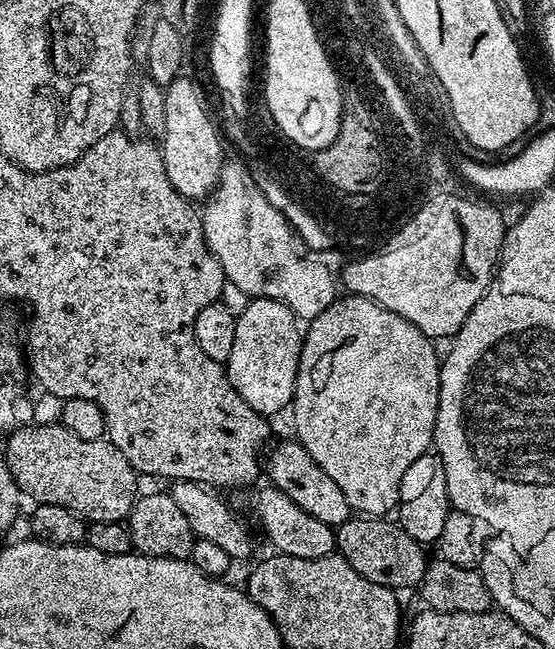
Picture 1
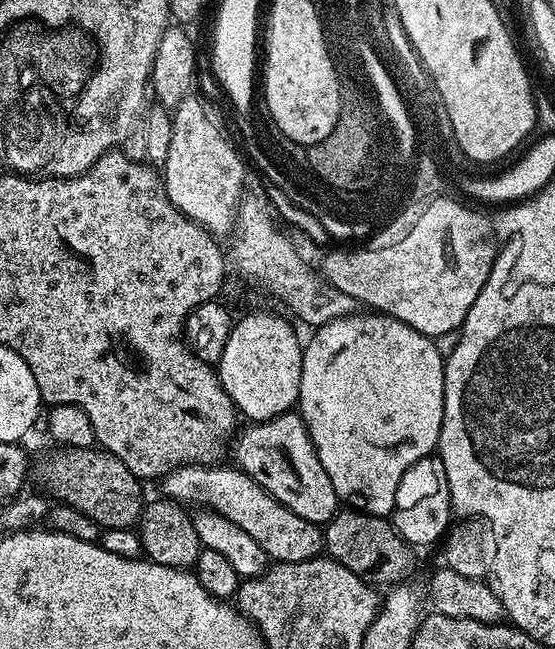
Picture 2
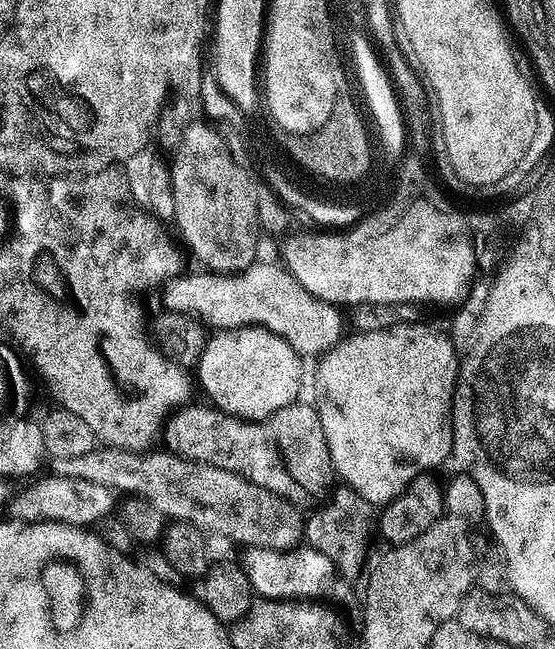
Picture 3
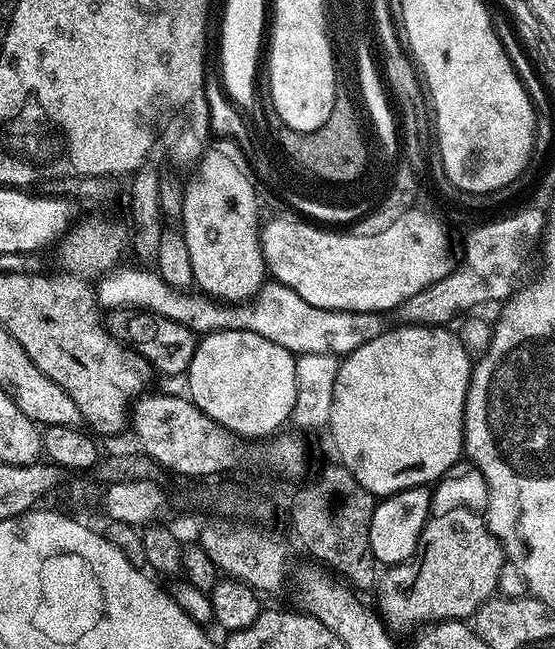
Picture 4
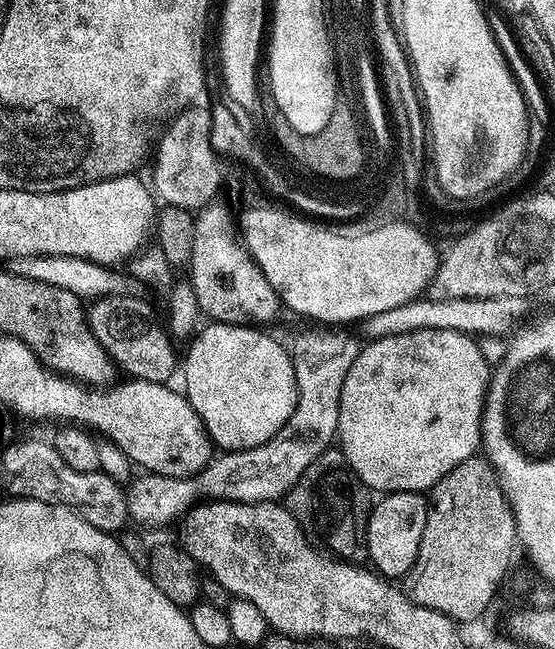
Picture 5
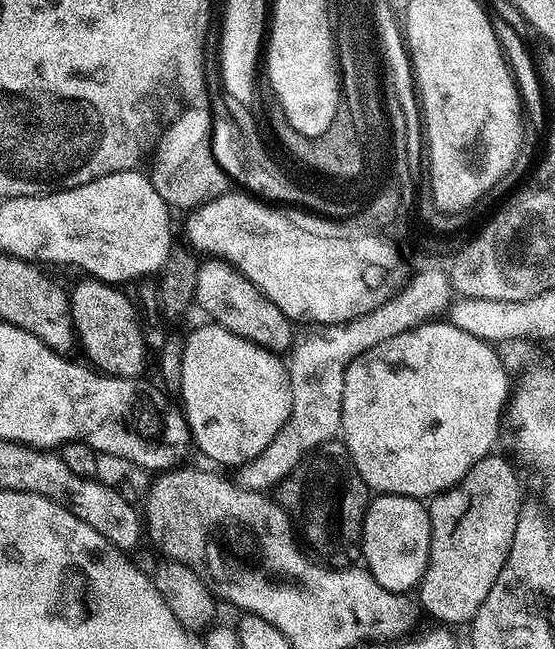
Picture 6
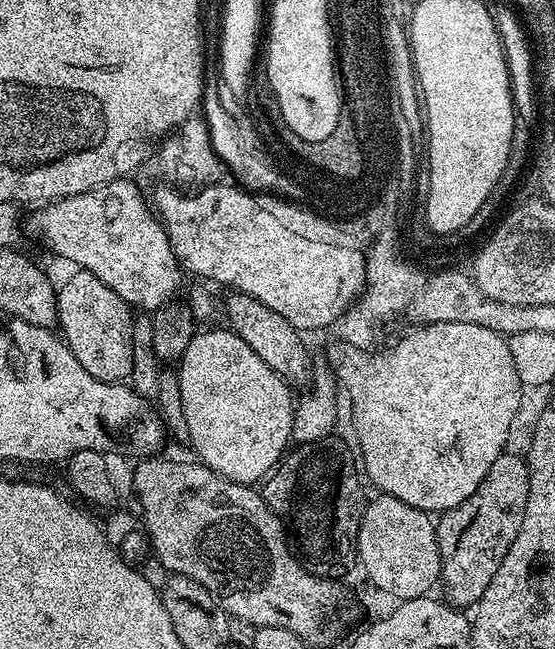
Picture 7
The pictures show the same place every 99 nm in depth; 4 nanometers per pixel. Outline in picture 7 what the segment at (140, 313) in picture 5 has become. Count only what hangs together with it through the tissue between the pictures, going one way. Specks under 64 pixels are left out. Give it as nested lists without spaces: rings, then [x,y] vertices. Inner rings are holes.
[[[76,270],[73,273],[64,285],[59,285],[56,293],[56,324],[59,335],[74,354],[74,358],[78,358],[78,363],[85,368],[86,374],[94,374],[94,378],[107,384],[127,381],[129,379],[127,376],[132,372],[133,309],[125,300],[118,298],[118,294],[114,294],[114,290],[106,286],[106,282],[94,278],[94,274],[83,270]]]

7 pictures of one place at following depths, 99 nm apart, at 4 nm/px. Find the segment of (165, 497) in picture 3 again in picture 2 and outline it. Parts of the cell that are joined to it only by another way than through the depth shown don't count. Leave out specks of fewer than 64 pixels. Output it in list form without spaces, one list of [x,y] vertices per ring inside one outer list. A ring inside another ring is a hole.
[[[204,462],[183,464],[180,468],[165,473],[162,477],[162,483],[164,483],[163,495],[179,505],[191,506],[190,504],[197,504],[195,506],[197,509],[206,509],[224,518],[229,518],[230,522],[234,522],[236,526],[245,530],[250,538],[258,542],[258,546],[275,563],[306,561],[321,555],[323,551],[323,529],[319,525],[306,521],[306,518],[301,518],[288,507],[282,506],[268,491],[262,490],[252,478],[240,469],[234,466],[229,466],[229,468],[207,468],[208,466]]]

